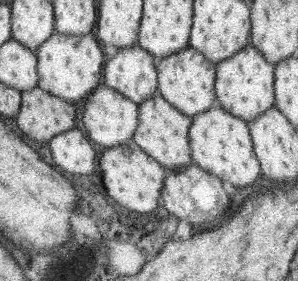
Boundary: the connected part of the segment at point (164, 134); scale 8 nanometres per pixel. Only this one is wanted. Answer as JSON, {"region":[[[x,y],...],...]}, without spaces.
{"region":[[[161,94],[155,98],[149,98],[140,105],[140,127],[131,137],[153,159],[164,164],[170,170],[177,170],[183,166],[193,165],[190,146],[192,118],[180,112],[173,104],[170,104]]]}

